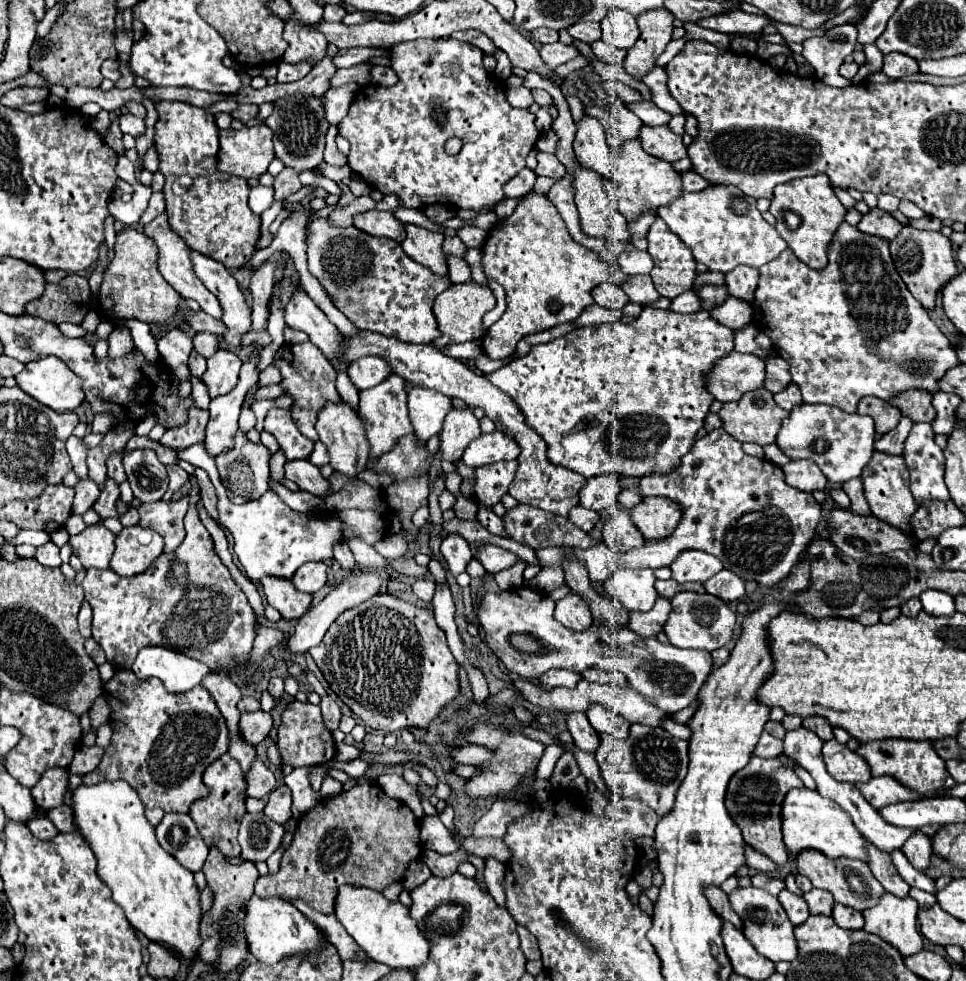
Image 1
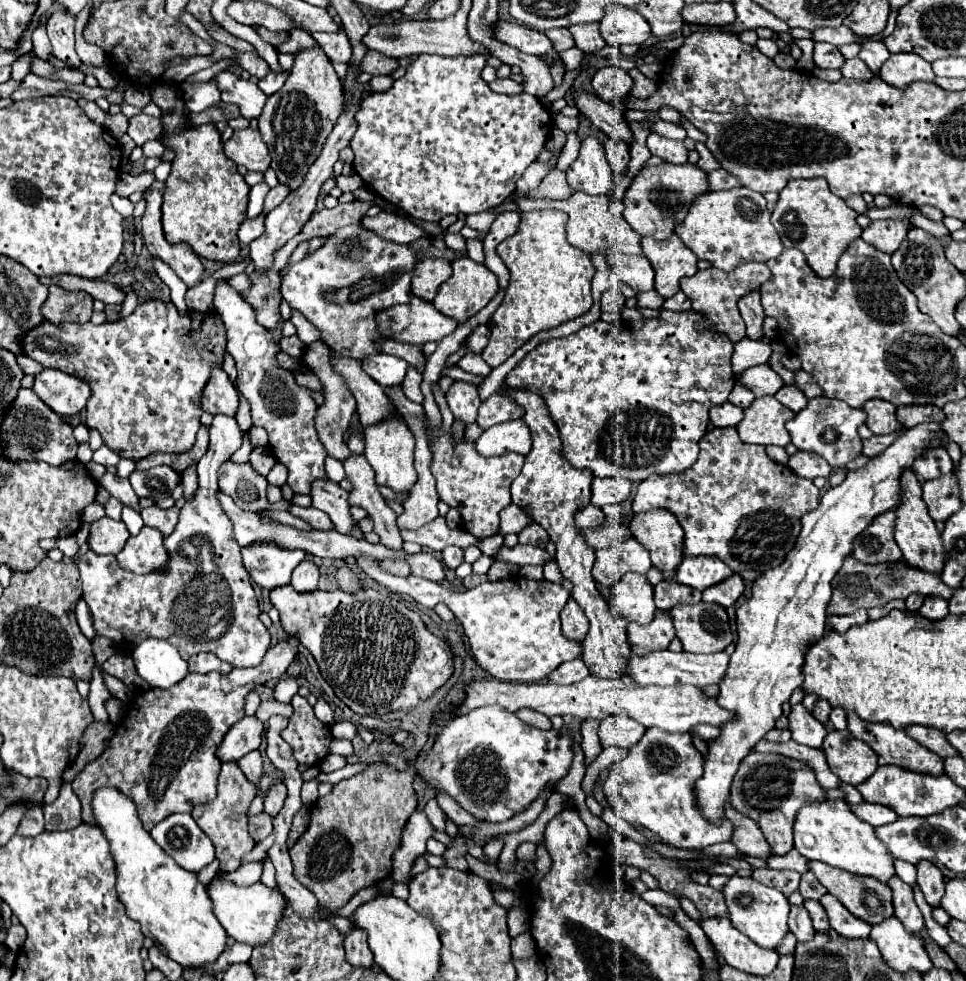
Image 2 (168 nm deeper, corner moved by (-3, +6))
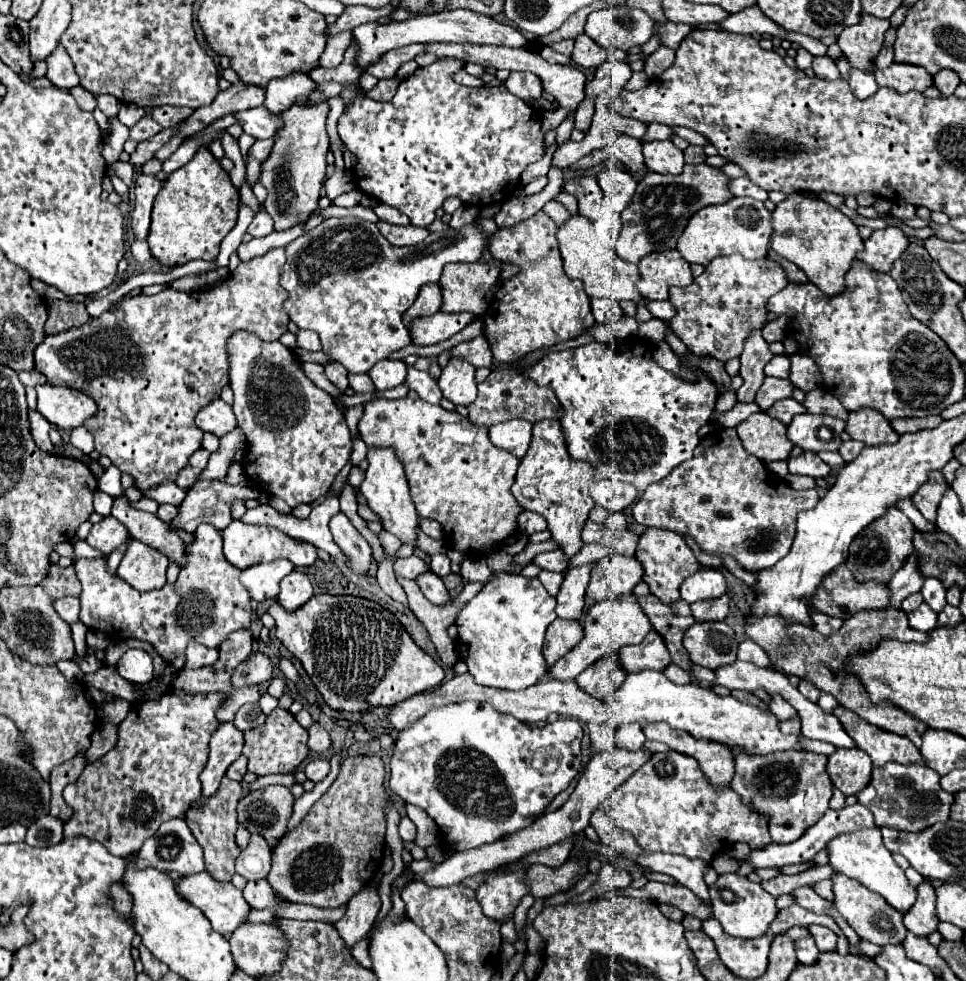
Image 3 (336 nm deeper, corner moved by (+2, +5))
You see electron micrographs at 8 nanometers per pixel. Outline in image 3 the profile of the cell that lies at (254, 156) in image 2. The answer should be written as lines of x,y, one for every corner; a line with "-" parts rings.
256,140
252,148
248,150
246,158
256,158
258,162
264,162
272,150
272,140

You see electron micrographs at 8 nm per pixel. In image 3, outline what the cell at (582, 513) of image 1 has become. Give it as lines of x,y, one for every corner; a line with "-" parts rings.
588,520
588,522
584,524
584,528
582,528
582,540
584,540
586,544
590,544
590,542
600,542
602,536
604,536
604,524
598,524
598,522
592,522
592,520

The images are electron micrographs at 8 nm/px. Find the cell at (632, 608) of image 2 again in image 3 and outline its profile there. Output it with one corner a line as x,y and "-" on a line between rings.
624,594
620,598
612,598
612,600
604,600
604,602
596,602
584,620
584,638
582,642
572,648
564,658
560,658
552,668
550,668
550,676
554,680
560,682
570,682
574,680
586,666
590,666
592,662
596,662
602,656
610,656
614,652
618,652
622,646
626,644
640,644
642,638
652,630
648,616
640,610
638,598
634,594

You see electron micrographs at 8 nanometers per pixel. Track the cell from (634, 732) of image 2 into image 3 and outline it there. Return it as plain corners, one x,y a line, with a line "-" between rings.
638,722
632,724
624,724
614,732
614,740
618,748
624,750
640,750
642,744
646,742
646,736
642,732
642,726

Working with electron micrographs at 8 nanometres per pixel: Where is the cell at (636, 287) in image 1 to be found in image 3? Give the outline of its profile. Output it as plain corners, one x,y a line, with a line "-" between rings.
572,214
560,228
558,228
558,242
560,252
564,258
564,270
570,278
580,278
584,282
584,290
588,296
596,298
612,298
612,300
632,300
638,304
640,292
636,290
636,282
640,280
640,270
632,262
624,262
616,252
616,236
608,226
600,222
588,222
582,214

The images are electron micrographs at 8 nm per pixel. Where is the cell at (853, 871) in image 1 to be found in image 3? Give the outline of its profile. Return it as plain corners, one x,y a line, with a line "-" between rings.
842,874
832,876
832,892
834,892
836,910
846,918
846,922
854,928
854,932
860,938
864,938
872,944
878,944
878,946
900,944
904,940
906,926
902,924
902,914
898,910
892,910
892,906
888,906
888,902
884,902
884,898
880,898
880,894
870,892
856,880
846,878

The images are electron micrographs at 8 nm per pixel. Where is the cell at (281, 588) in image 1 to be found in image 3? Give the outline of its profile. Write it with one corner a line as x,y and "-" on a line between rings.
318,594
312,596
302,610
294,610
292,614
288,614
288,610
278,602
272,602
268,614
276,620
276,638
302,662
318,692
334,710
364,712
368,708
394,706
396,702
404,702
404,698
410,698
412,694
426,692
444,680
444,668
410,638
406,628
390,610
372,600
360,596

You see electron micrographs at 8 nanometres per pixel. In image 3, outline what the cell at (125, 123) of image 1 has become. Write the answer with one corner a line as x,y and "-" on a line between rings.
144,116
140,118
132,128
130,128
130,138
136,140
136,142
142,142
142,140
148,140
152,138
154,134
158,134
162,130
162,126
158,122
152,120
152,116

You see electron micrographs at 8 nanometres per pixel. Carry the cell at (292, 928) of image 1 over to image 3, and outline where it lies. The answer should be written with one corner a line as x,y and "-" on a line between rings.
200,872
200,874
184,876
182,880
176,882
176,888
178,888
180,896
184,896
188,902
192,902
196,908
200,908
204,912
204,916
210,920
212,928
222,936
230,936
238,926
248,922
248,914
252,908
248,906
242,890
238,890
232,882
218,882
208,872

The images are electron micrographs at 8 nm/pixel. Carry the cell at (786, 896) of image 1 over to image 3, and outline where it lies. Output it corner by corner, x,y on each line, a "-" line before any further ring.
806,936
806,938
800,938
796,940
796,954
798,954
798,962
802,964
814,964
816,958
818,958
818,948
812,940
812,936

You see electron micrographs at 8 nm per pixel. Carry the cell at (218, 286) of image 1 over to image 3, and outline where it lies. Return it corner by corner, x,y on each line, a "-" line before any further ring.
236,332
228,340
228,364
230,388
234,392
234,414
248,440
248,454
244,460
246,474
254,484
268,486
270,492
286,500
290,508
316,502
330,490
334,478
350,458
352,442
344,414
336,408
330,394
304,376
296,356
278,340
264,342
252,332

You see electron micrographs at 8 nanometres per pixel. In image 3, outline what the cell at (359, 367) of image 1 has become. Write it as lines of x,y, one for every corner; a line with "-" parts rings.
380,360
368,370
368,376
378,390
396,388
406,378
406,364
402,360

